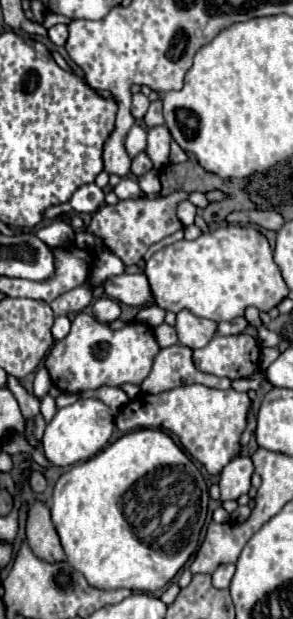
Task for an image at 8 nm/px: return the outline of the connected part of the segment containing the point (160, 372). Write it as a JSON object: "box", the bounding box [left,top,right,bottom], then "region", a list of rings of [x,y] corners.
{"box":[140,345,230,393],"region":[[[172,345],[172,347],[160,349],[160,353],[154,359],[154,367],[150,375],[142,381],[140,389],[144,393],[162,393],[162,391],[170,391],[170,389],[176,389],[182,385],[194,385],[194,383],[202,383],[214,389],[230,389],[230,379],[208,375],[194,367],[190,347]]]}

